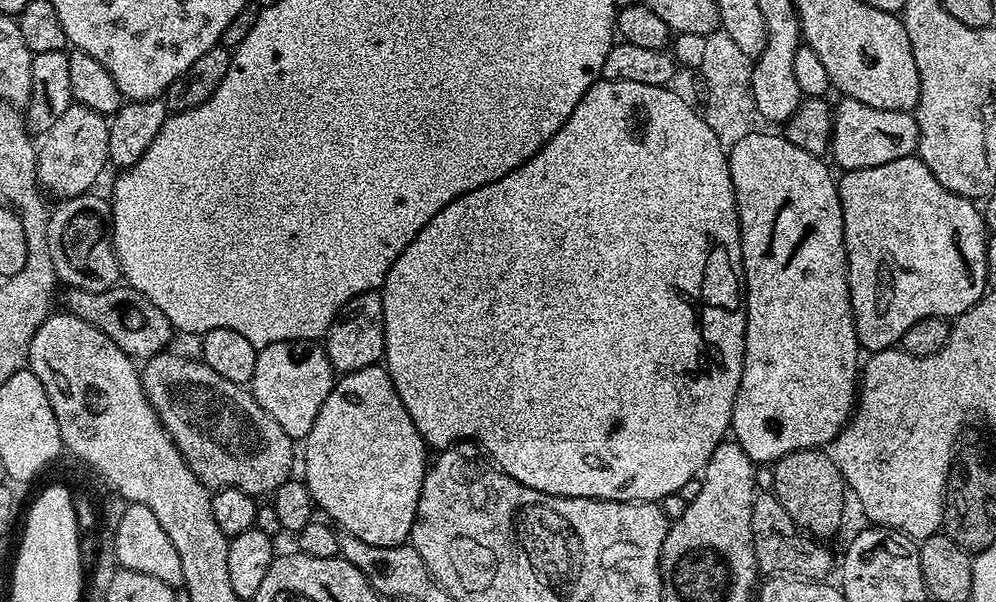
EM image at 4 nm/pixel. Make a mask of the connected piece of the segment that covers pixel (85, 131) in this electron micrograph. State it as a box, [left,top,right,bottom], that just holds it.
[36,103,109,198]

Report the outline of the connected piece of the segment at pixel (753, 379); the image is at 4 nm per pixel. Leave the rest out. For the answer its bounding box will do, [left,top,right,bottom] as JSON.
[728,130,862,465]

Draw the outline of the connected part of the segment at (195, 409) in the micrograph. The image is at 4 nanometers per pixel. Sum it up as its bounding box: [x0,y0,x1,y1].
[140,350,298,498]

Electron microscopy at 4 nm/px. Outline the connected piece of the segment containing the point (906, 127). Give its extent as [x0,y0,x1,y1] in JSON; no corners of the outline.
[830,101,920,172]

